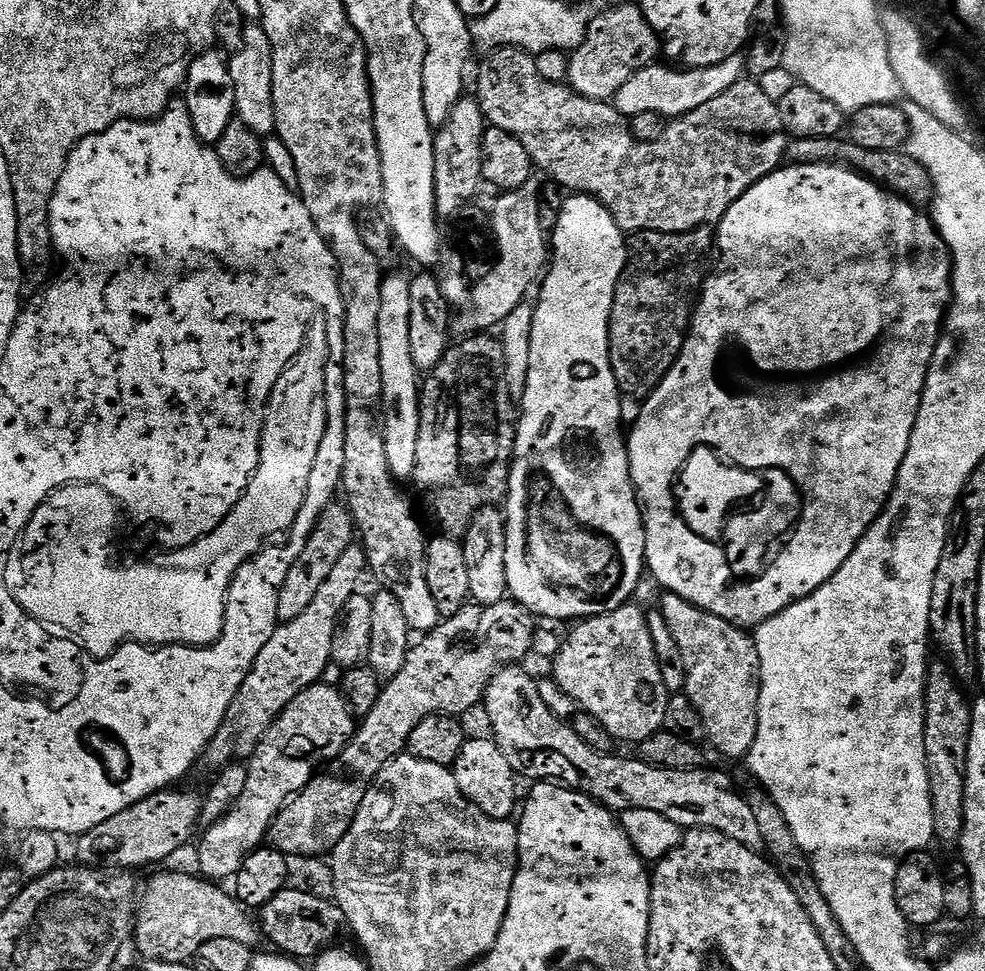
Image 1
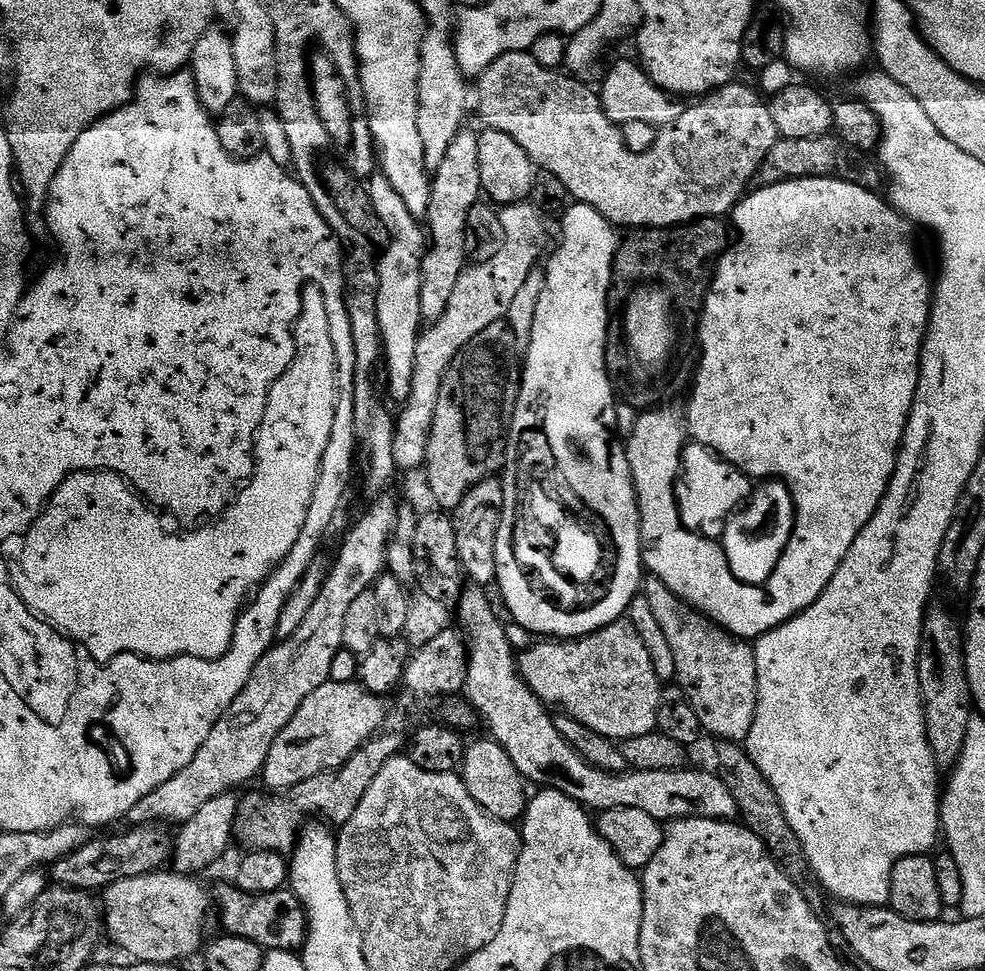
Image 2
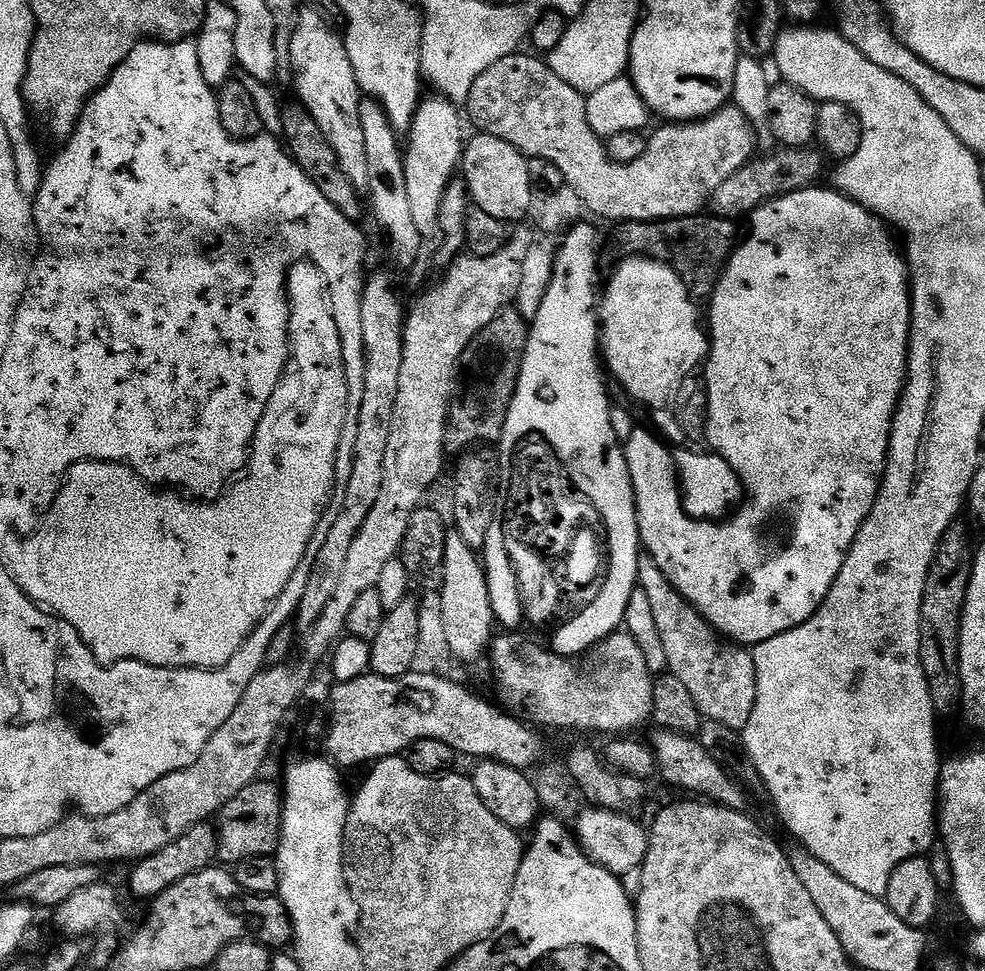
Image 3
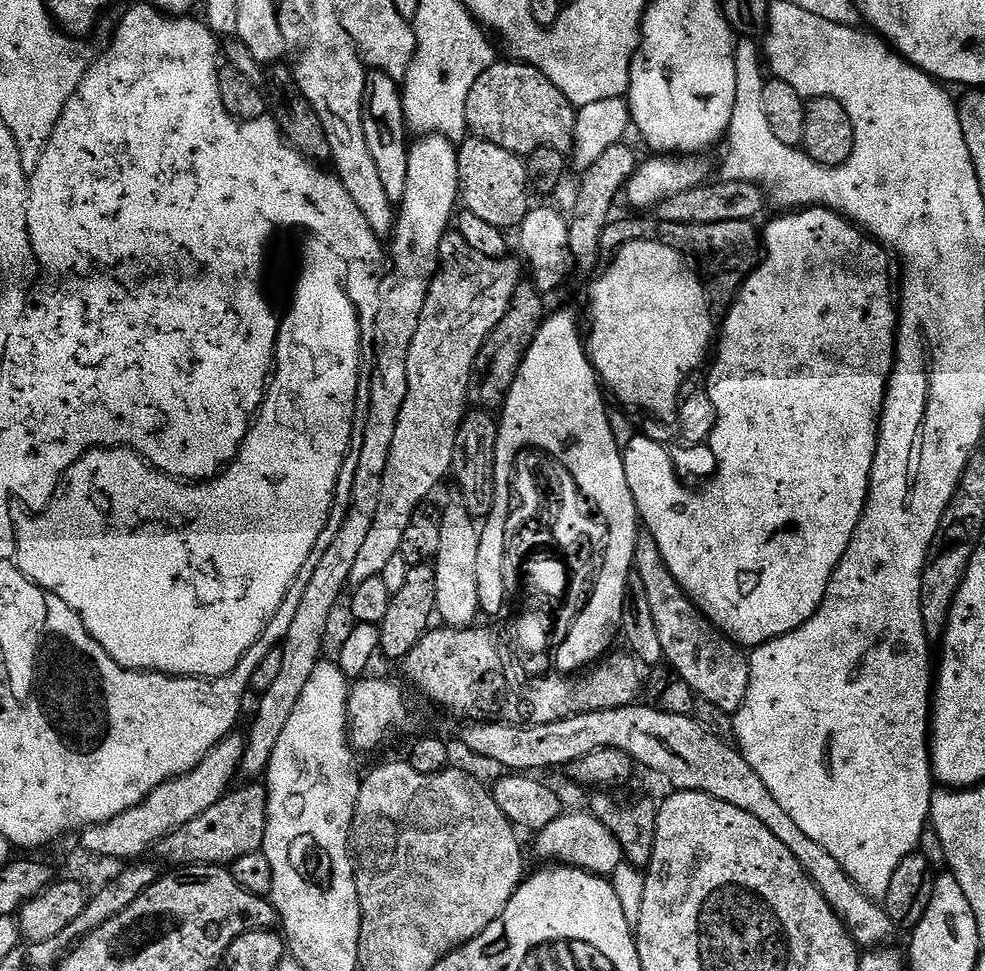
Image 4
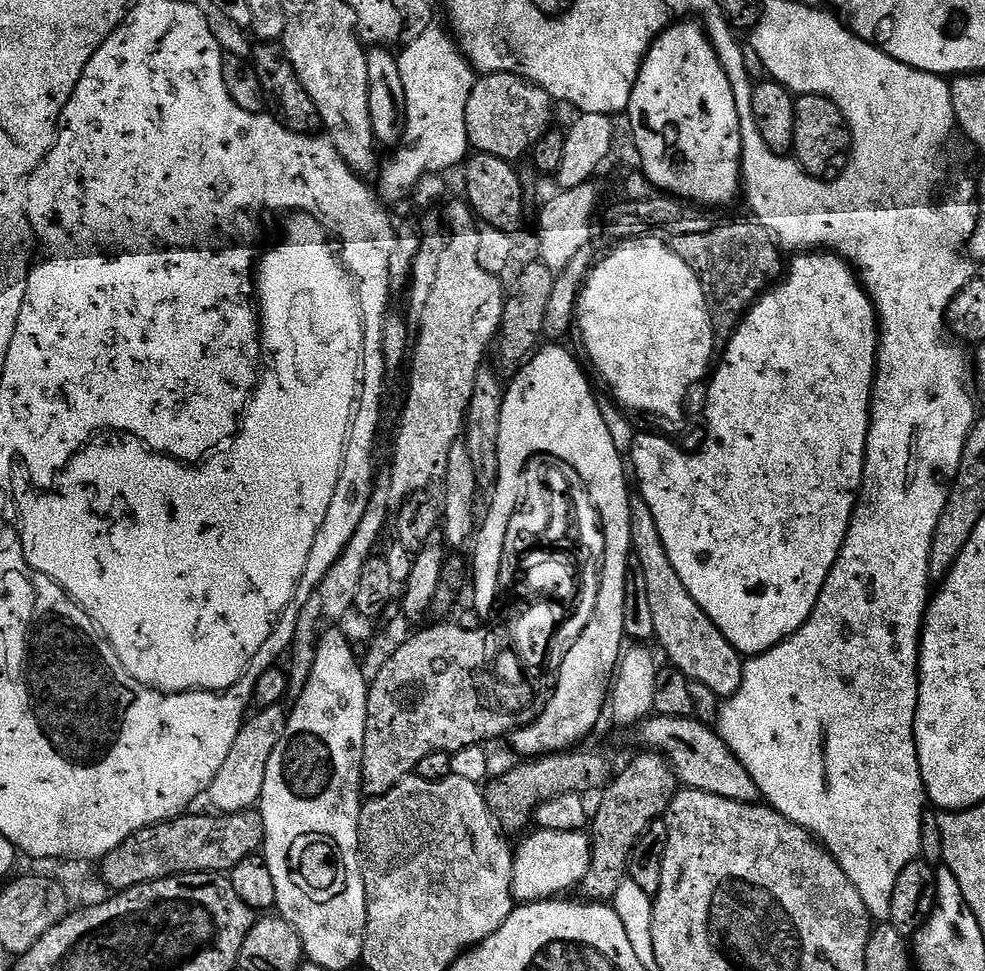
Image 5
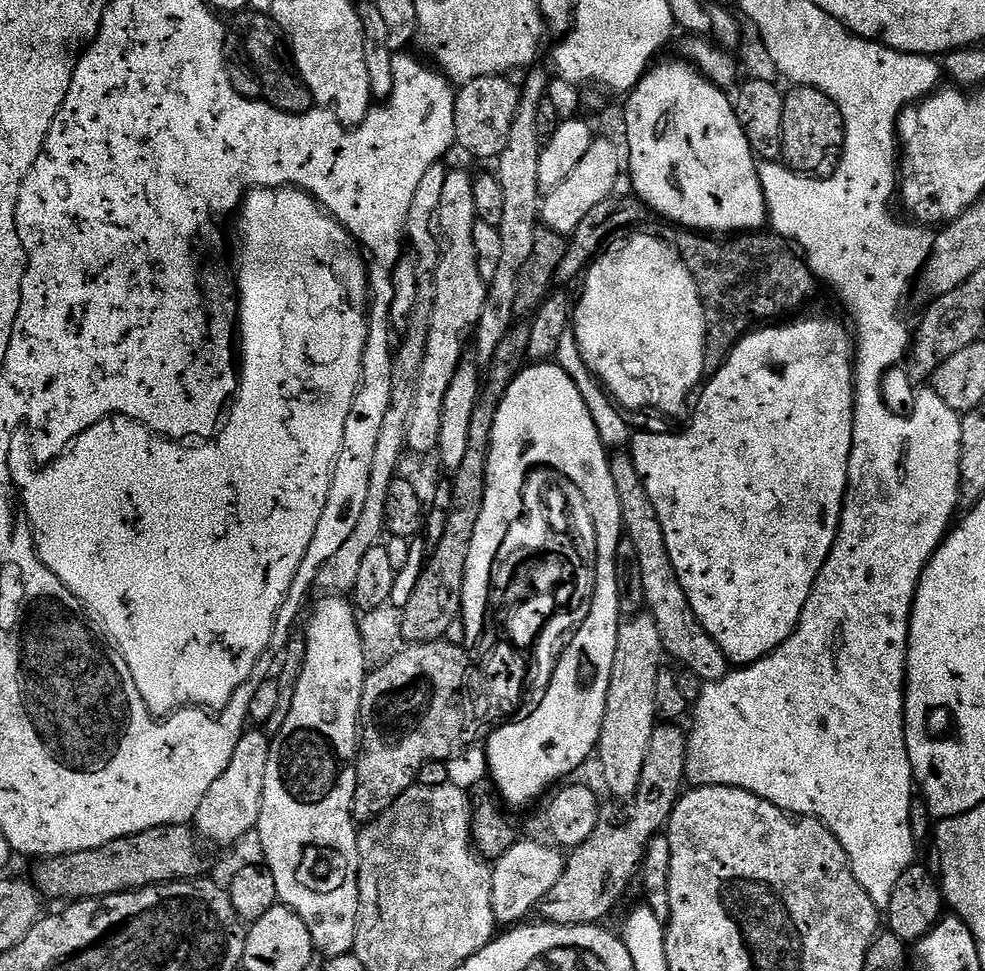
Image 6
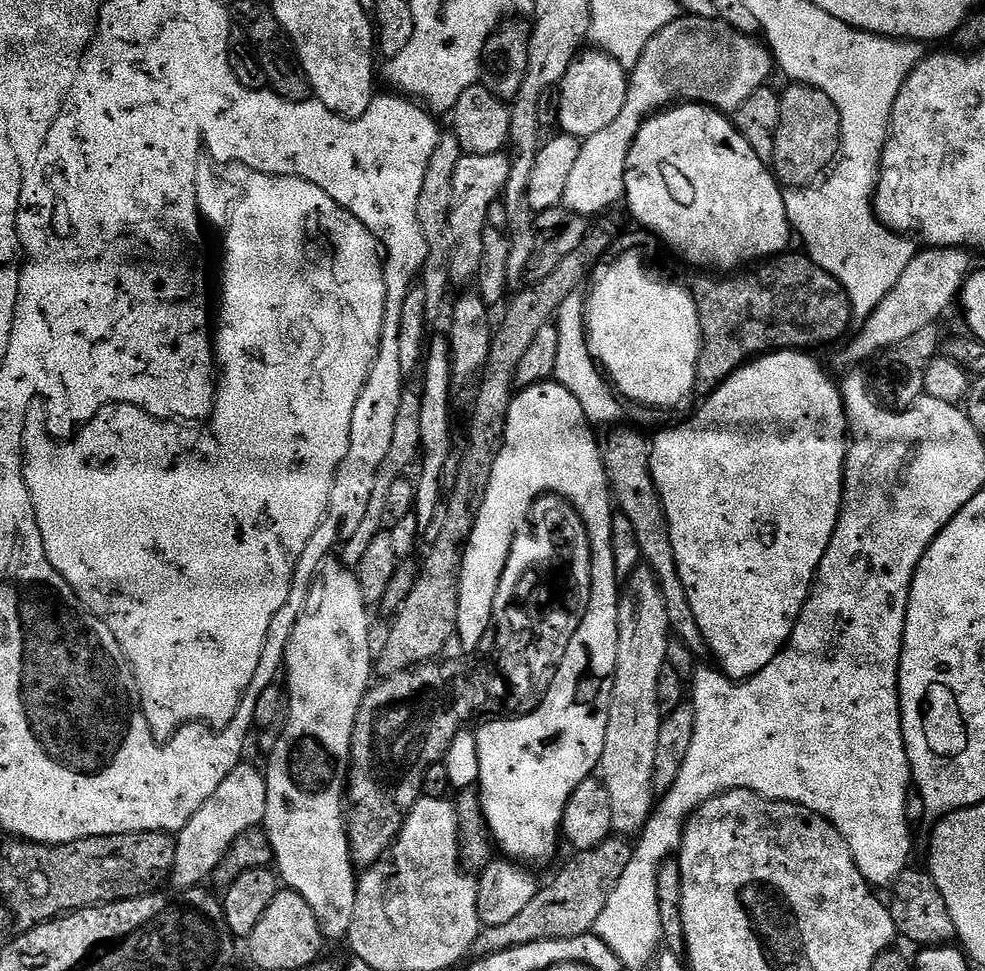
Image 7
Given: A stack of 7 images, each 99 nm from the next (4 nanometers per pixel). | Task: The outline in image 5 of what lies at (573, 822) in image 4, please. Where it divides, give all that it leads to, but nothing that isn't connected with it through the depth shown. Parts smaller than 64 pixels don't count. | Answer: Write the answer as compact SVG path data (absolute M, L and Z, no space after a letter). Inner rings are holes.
M536 830L533 833L515 845L512 858L512 899L520 904L550 900L567 893L564 892L567 888L575 889L586 878L588 861L592 859L592 841L583 831Z

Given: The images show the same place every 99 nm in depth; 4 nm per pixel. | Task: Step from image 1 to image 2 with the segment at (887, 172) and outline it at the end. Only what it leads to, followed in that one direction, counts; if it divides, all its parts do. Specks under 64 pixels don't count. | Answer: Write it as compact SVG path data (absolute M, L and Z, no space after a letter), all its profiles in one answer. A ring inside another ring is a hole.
M835 134L818 138L777 139L774 150L770 150L770 154L766 154L762 162L758 173L759 183L761 185L781 184L787 180L805 180L806 178L845 180L854 186L862 186L875 193L879 193L882 188L882 169L879 163L871 155L849 148Z

